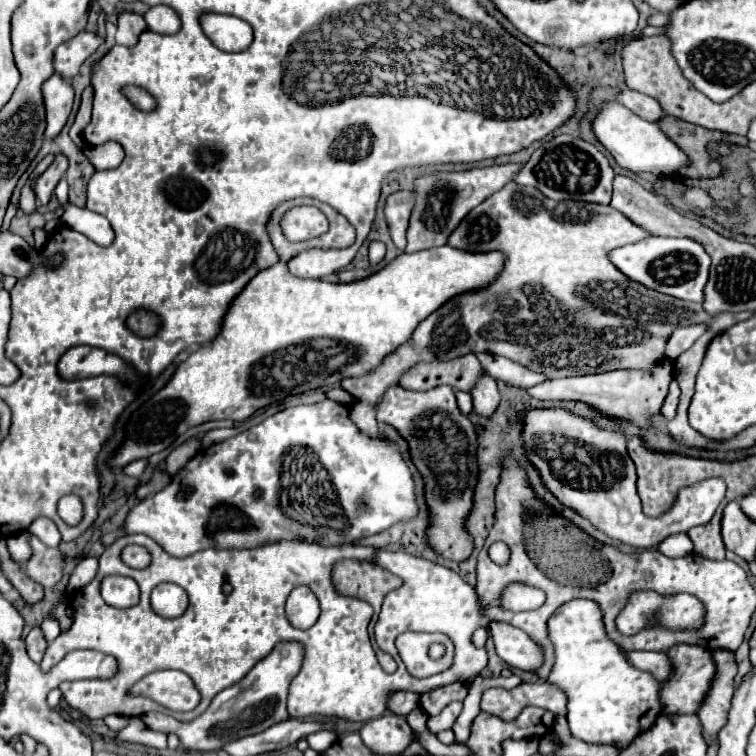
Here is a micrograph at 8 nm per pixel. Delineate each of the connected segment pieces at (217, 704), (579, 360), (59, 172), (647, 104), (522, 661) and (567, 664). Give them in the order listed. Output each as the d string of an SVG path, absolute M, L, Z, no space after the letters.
M286 640L276 644L276 648L270 652L268 658L262 658L240 682L236 682L230 688L224 688L222 692L216 694L212 700L210 708L198 716L192 722L180 722L172 716L166 716L162 712L148 712L140 716L140 720L156 732L164 734L176 734L180 738L182 748L186 750L200 750L200 752L210 752L210 750L220 750L224 744L258 734L266 728L270 728L276 722L282 722L288 716L286 710L286 700L288 700L288 686L292 678L300 672L304 662L304 646L294 640Z
M508 182L476 206L448 238L452 248L504 252L506 266L500 280L484 292L470 292L446 302L416 328L408 344L386 356L368 376L342 380L342 388L358 400L350 406L350 420L366 436L378 438L376 406L386 390L396 386L402 374L418 362L488 352L542 372L548 380L608 370L650 372L664 358L666 342L680 326L680 314L682 326L708 322L716 334L754 314L720 314L712 320L702 304L660 294L624 276L610 262L608 252L644 238L650 238L650 232L632 224L612 206L554 202L532 186Z
M58 154L54 158L54 162L50 164L50 168L36 180L34 190L36 190L36 198L42 206L46 206L50 202L50 196L54 194L54 188L60 182L60 178L64 176L66 168L68 168L68 158L64 154Z
M626 86L622 88L618 100L620 100L626 108L630 108L634 114L642 116L642 118L648 120L648 122L660 122L660 120L666 116L666 112L664 112L664 108L660 106L658 100L654 100L654 98L650 98L650 96L646 96L646 94L640 94L640 92L632 92L632 90L626 88Z
M492 622L490 634L494 638L498 656L506 664L528 672L536 672L544 664L542 648L520 628L514 628L512 624L504 624L504 622Z
M570 600L564 606L560 606L552 614L548 630L550 630L550 640L554 642L556 648L556 664L552 668L548 682L558 686L568 698L566 718L572 736L588 744L610 744L622 752L638 734L648 730L660 716L662 712L660 682L650 672L638 670L636 666L628 664L626 650L622 650L616 642L608 638L602 622L602 610L592 600Z

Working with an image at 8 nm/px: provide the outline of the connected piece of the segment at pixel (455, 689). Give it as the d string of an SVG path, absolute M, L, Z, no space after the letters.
M464 681L455 682L448 686L442 686L442 688L436 688L435 690L430 690L420 696L420 703L422 710L430 716L436 716L440 714L450 702L458 700L462 702L468 694L468 688Z

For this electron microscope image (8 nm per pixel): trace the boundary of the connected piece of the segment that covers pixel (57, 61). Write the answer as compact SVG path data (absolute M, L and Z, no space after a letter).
M80 32L72 40L60 44L54 52L54 70L64 78L72 78L78 74L78 68L86 58L94 54L94 50L102 44L102 38L92 32Z

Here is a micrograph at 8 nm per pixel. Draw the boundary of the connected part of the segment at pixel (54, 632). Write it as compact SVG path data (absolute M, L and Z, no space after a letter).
M48 618L48 620L44 620L40 628L42 628L42 632L44 632L44 638L46 638L46 642L52 642L52 640L54 640L54 638L60 634L60 628L58 628L58 624L56 624L54 620L50 620L50 618Z

